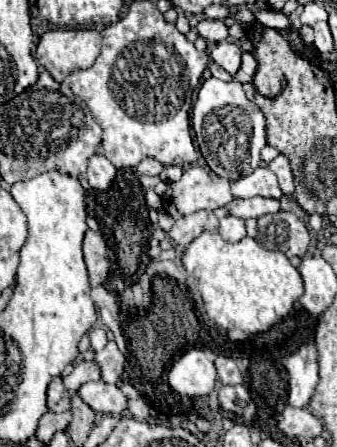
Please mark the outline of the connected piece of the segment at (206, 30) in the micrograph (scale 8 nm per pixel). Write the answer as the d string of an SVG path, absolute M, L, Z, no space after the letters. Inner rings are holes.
M203 20L201 24L199 24L199 30L201 30L201 36L203 38L223 38L223 28L225 26L221 26L223 22L219 22L219 20Z

